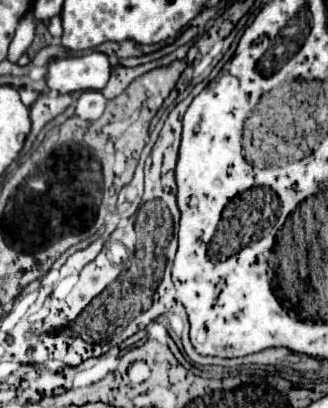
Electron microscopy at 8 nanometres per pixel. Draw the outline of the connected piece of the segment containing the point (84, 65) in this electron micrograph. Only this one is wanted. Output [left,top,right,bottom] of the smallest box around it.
[46,52,110,94]

